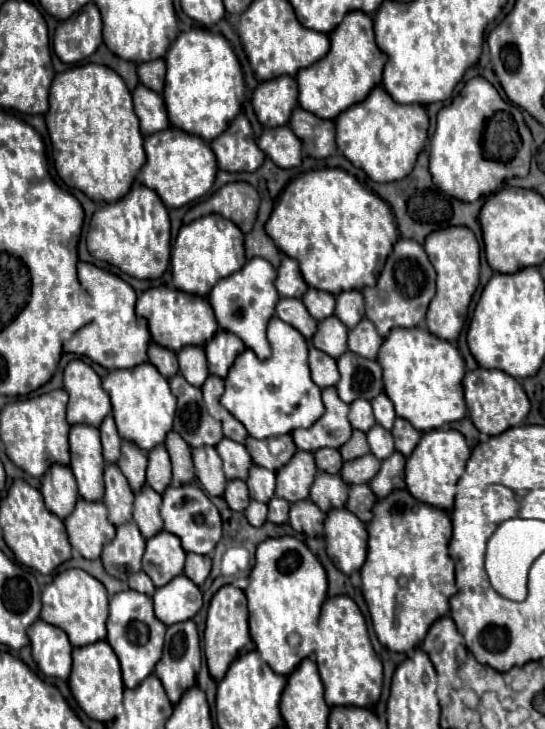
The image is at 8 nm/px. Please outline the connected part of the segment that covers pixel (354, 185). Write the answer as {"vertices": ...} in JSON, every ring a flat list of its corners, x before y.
{"vertices":[[317,168,291,180,283,188,265,230,281,252,299,262,305,282,329,294,373,286,399,238,387,202,343,168]]}

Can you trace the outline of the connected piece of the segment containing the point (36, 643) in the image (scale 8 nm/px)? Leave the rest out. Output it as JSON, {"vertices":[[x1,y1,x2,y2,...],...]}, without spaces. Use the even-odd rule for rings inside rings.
{"vertices":[[37,620,27,630,27,636,31,640,33,660,37,662,39,670,45,676,67,680,71,672,71,652,73,652,67,634,57,626,49,626,47,622]]}

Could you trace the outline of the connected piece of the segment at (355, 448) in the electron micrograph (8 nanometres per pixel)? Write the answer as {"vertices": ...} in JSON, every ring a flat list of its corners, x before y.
{"vertices":[[353,430,353,436,349,438,349,442,345,442,345,446,339,448,339,452,341,452,343,460,353,460,353,458,369,454,369,444,365,438,365,432]]}

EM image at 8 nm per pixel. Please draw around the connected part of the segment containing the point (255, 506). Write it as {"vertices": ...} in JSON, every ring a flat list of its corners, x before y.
{"vertices":[[251,500,251,504,245,510,245,516,247,516,251,526,261,526,265,522,265,518,267,518,267,504]]}

